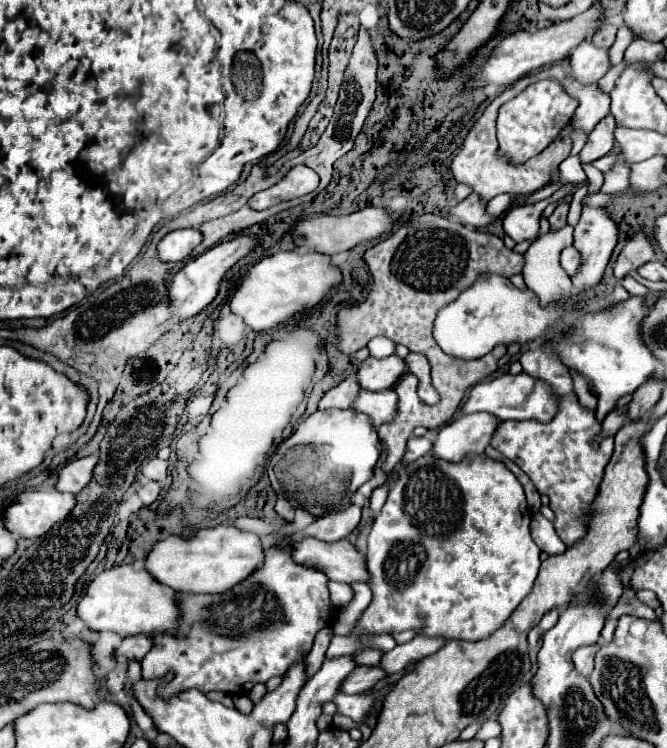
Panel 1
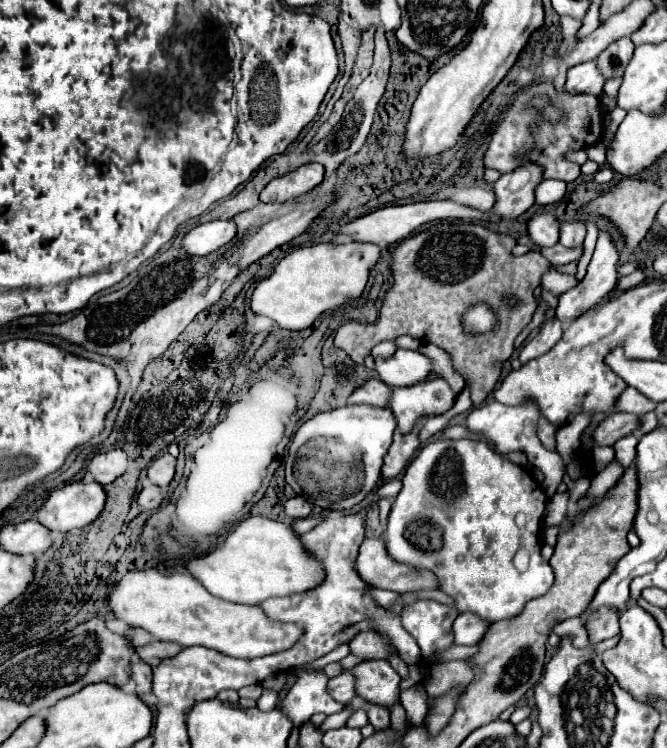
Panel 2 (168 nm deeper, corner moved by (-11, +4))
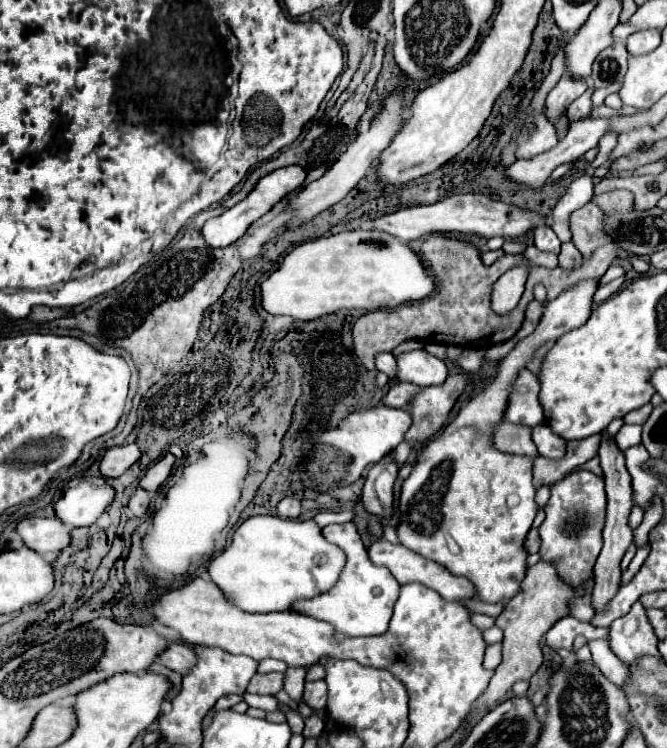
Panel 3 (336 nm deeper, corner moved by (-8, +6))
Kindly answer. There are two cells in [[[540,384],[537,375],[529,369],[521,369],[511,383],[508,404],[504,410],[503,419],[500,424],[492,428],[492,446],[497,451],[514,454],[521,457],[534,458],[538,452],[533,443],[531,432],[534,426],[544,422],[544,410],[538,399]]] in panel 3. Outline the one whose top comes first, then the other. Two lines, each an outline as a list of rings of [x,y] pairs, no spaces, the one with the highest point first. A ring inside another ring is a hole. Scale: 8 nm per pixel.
[[[521,369],[511,383],[508,404],[502,421],[533,429],[544,422],[544,410],[538,399],[540,384],[537,375]]]
[[[501,421],[492,428],[492,446],[497,451],[534,458],[538,452],[531,437],[532,429]]]

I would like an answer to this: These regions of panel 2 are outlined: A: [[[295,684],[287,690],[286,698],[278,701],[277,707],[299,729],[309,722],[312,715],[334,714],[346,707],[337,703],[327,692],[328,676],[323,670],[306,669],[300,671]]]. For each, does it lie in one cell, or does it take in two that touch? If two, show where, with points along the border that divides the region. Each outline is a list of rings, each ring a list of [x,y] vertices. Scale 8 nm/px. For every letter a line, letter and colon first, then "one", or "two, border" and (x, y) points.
A: one

